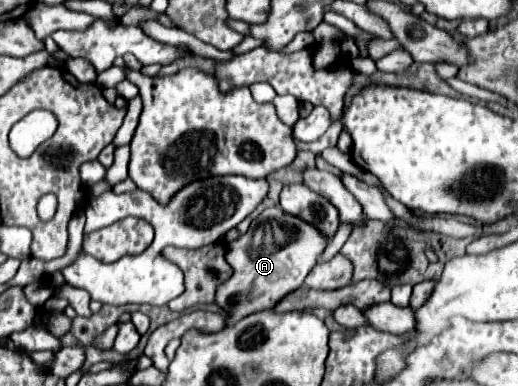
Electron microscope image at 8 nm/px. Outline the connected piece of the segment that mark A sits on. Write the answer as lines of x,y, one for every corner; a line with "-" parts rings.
280,206
266,208
252,220
244,236
226,246
226,260
234,268
234,276
216,288
216,304
226,312
228,324
252,312
270,310
284,294
300,288
326,246
326,238
314,226
284,214

